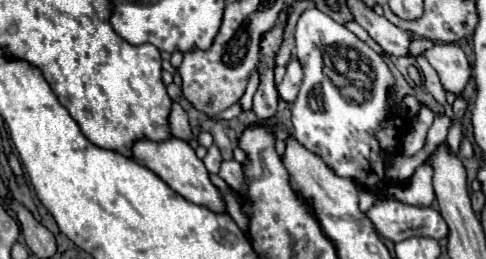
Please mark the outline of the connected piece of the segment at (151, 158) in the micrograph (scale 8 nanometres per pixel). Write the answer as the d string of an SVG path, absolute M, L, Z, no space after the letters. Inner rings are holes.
M170 136L168 140L162 140L162 142L136 140L134 146L132 146L132 156L138 162L144 162L146 168L150 168L154 174L158 174L172 190L176 190L186 200L190 200L198 206L206 206L214 212L224 212L226 210L220 190L210 182L208 170L204 168L202 160L194 154L192 146L186 140L180 140L180 138L174 138L174 136Z

